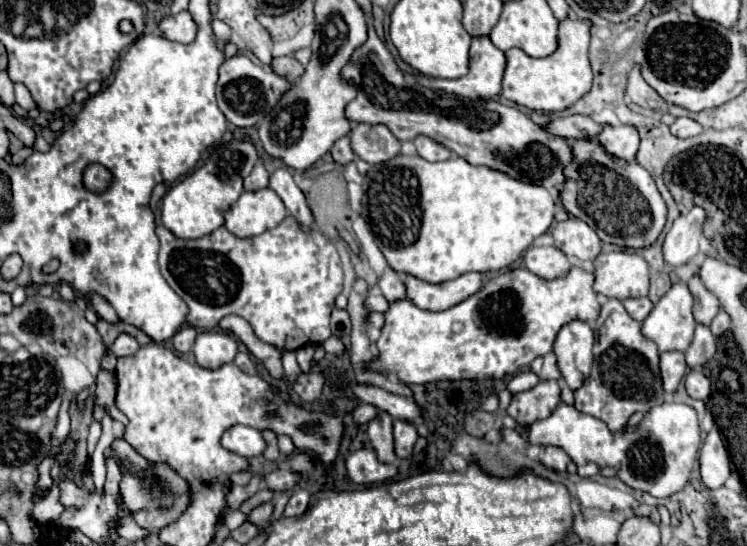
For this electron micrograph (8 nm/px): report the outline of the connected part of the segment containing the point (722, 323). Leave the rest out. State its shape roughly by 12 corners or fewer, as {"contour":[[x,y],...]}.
{"contour":[[724,309],[710,323],[710,331],[720,337],[730,327],[730,317]]}

